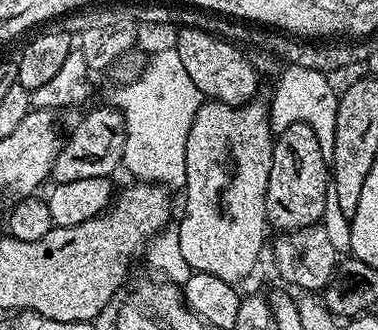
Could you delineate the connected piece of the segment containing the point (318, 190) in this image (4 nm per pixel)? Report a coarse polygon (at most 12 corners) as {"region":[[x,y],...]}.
{"region":[[315,132],[276,135],[265,217],[277,228],[317,224],[331,170]]}

